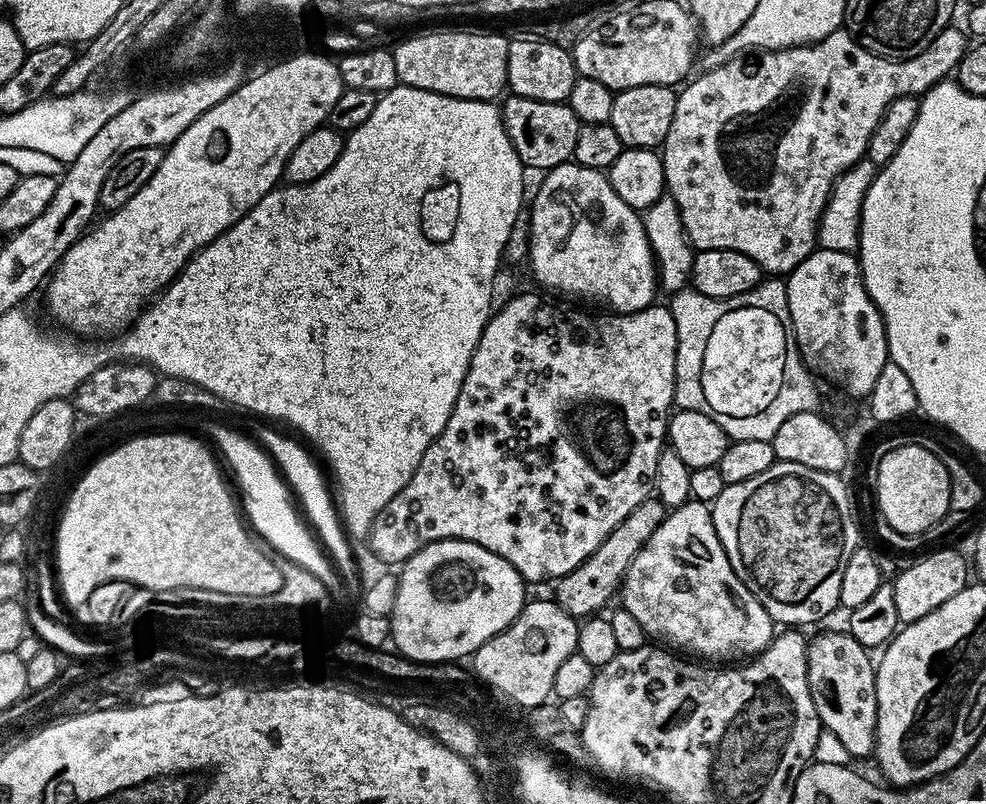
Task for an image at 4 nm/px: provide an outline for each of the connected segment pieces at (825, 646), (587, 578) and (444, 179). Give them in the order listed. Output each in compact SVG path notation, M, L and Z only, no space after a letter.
M844 630L824 632L811 637L808 643L807 670L814 710L818 710L823 731L834 734L852 758L871 757L876 746L876 669L870 656L869 649L862 647L857 639Z
M649 498L638 506L634 506L634 510L630 510L630 514L626 514L626 518L622 518L622 522L618 526L614 526L614 530L608 535L606 542L602 542L602 546L598 546L598 550L594 550L594 554L590 554L590 558L586 558L577 568L570 570L570 574L555 581L556 604L562 606L562 610L566 610L566 614L577 618L587 618L603 613L605 611L603 608L607 609L617 599L620 586L624 583L626 570L630 566L630 562L634 562L634 554L638 554L638 550L642 550L642 546L646 546L646 542L650 542L650 534L654 534L654 530L658 530L665 515L664 503L655 498Z
M407 86L392 88L377 99L374 114L370 114L370 118L366 118L366 122L362 122L362 126L358 126L353 132L347 133L344 149L338 162L334 162L334 166L330 166L330 170L326 170L326 174L322 174L322 178L314 178L314 182L306 182L305 184L285 183L283 186L273 188L242 219L234 222L234 226L230 226L230 230L226 230L221 236L214 238L214 242L210 242L205 248L194 253L189 258L188 265L168 283L167 288L145 307L144 311L132 321L127 331L119 337L119 340L121 339L121 354L119 355L132 362L168 368L170 374L178 374L182 379L188 379L190 382L205 384L206 390L214 393L217 401L224 403L225 400L228 404L237 404L238 407L245 408L248 412L257 412L260 418L267 418L272 422L285 420L289 424L289 426L287 425L289 429L297 428L301 432L299 435L317 453L320 451L324 455L325 461L323 460L323 463L325 465L328 463L332 467L333 477L331 476L331 479L334 481L334 496L338 501L338 512L342 517L342 524L347 535L352 538L355 536L367 537L372 523L376 521L382 510L382 506L386 506L386 502L390 502L390 498L394 498L394 494L398 494L398 490L402 490L402 486L406 486L406 482L410 482L418 462L422 462L422 454L426 454L426 450L436 441L438 434L442 434L442 430L454 410L454 402L458 398L458 390L462 390L462 382L466 378L466 370L470 366L472 355L478 346L478 338L482 338L482 330L488 324L488 318L494 311L492 283L496 280L496 271L502 268L501 256L504 243L510 235L510 228L518 215L518 210L525 203L524 175L526 175L524 163L518 158L518 154L506 134L504 123L500 117L500 109L495 103L487 100L463 100L462 98L443 96L442 94L434 94L430 90L418 90Z

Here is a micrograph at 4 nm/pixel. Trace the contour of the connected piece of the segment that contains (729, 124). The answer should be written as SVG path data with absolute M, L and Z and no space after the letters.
M949 26L940 31L938 38L934 38L934 42L930 42L930 46L922 50L922 54L911 56L908 60L889 60L886 56L875 56L870 50L863 48L851 32L837 30L826 38L815 40L813 44L760 50L755 54L737 54L722 66L701 71L697 80L689 79L679 89L674 106L674 122L670 122L670 130L662 145L666 192L678 206L678 214L684 233L688 236L688 243L696 250L738 250L738 254L754 258L754 262L758 262L760 271L764 274L787 274L795 270L817 247L824 203L832 193L837 178L843 176L849 168L853 168L859 160L865 159L870 134L874 134L882 114L886 114L886 106L890 106L890 102L894 102L894 98L899 96L919 97L955 73L957 64L970 47L969 37L961 29L960 32L956 26Z

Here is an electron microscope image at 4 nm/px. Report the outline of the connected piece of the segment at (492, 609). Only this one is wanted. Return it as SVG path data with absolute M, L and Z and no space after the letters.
M439 540L425 544L409 560L405 560L399 569L396 610L391 617L391 643L399 655L422 664L463 661L463 656L464 659L471 657L486 641L512 625L526 603L524 588L526 581L518 574L515 566L474 542Z

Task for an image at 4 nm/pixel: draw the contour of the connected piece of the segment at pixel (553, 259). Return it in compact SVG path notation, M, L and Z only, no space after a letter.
M575 162L559 164L556 168L549 168L543 173L544 181L536 192L536 197L530 200L530 234L529 248L526 259L527 266L532 267L532 276L541 284L541 289L549 288L552 292L561 292L564 296L573 296L576 300L585 300L588 304L601 304L601 309L611 310L616 314L637 312L643 308L651 308L657 299L658 273L656 271L656 257L652 254L652 247L644 229L644 222L639 211L632 209L614 192L613 186L608 181L607 175L598 169L590 169Z

